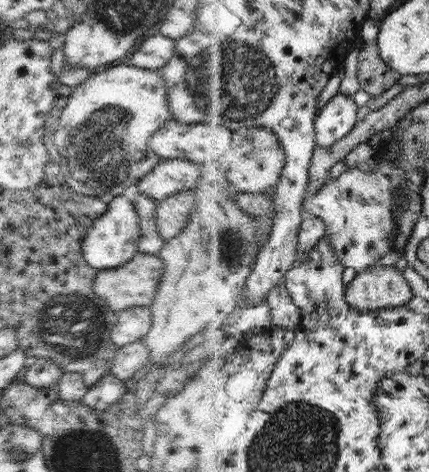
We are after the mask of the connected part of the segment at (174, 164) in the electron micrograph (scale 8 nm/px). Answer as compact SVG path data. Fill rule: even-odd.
M184 159L160 160L136 185L134 189L158 202L179 191L192 189L200 179L201 167L198 163Z

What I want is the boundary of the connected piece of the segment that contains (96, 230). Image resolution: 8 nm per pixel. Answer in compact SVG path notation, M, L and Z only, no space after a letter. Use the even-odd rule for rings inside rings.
M130 193L116 196L108 202L106 212L96 217L94 224L88 229L86 240L82 244L82 255L97 271L121 267L138 252L139 232L138 212Z

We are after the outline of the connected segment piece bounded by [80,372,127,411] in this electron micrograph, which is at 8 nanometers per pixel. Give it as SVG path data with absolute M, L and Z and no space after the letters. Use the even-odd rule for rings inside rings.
M108 372L93 387L88 389L80 402L91 409L101 411L118 402L126 392L125 382Z

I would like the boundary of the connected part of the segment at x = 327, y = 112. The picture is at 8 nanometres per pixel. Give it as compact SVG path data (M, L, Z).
M347 94L334 96L317 116L317 142L330 149L358 126L358 104Z

